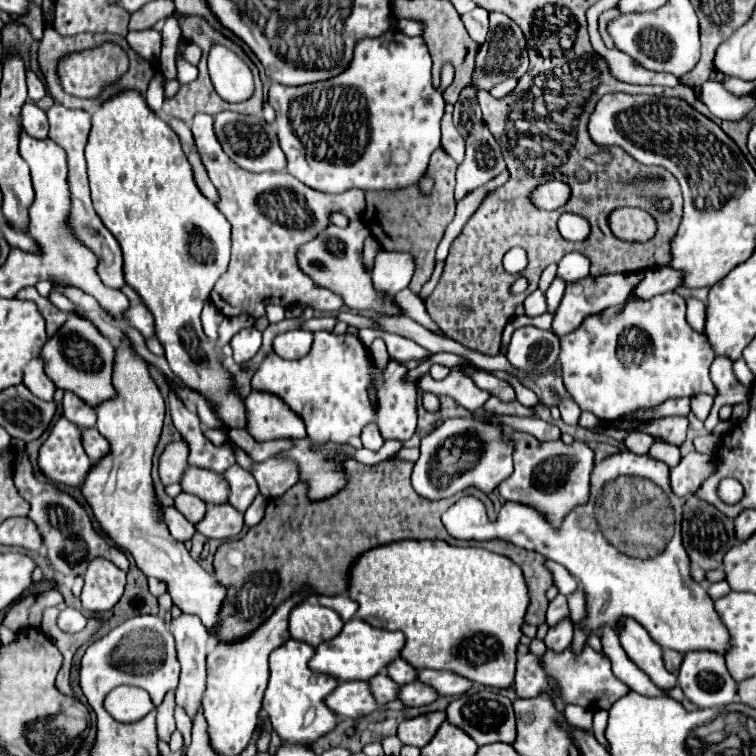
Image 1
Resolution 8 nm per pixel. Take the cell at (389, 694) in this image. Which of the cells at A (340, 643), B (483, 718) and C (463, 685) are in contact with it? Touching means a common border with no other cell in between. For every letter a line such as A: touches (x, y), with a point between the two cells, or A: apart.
A: touches (376, 674)
B: apart
C: apart

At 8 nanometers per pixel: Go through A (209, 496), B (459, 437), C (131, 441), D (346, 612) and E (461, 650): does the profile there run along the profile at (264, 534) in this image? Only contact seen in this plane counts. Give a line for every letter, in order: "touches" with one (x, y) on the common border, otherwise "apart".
A: apart
B: touches (422, 496)
C: touches (223, 603)
D: touches (332, 595)
E: touches (388, 544)

